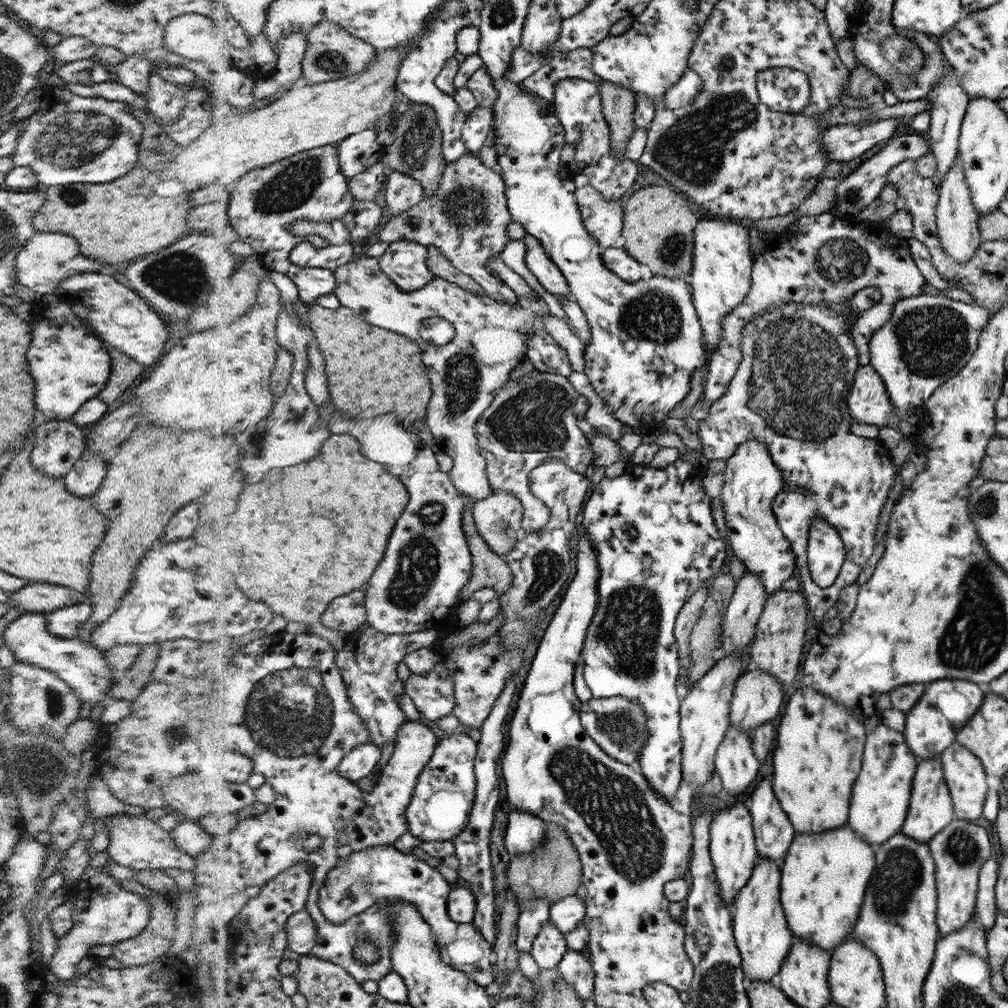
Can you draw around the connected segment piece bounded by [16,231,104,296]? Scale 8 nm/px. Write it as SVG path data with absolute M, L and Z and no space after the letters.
M35 231L16 255L16 274L19 284L32 288L44 296L53 294L58 285L69 276L83 272L102 272L104 264L82 255L78 246L78 242L72 236Z

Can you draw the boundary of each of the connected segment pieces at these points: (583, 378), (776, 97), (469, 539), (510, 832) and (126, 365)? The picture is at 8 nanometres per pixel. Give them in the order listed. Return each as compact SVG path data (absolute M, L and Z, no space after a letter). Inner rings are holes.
M572 371L567 377L572 384L577 384L581 387L581 392L587 398L589 408L586 415L583 416L586 422L591 424L594 429L598 429L606 438L616 442L621 439L621 436L626 433L624 424L612 415L605 400L602 400L600 395L593 389L585 372Z
M772 68L758 75L759 99L776 112L798 115L811 100L808 76L790 68Z
M471 502L464 508L464 537L466 543L470 545L474 566L471 579L464 587L462 596L467 600L472 598L473 592L490 587L500 597L511 587L513 574L505 560L496 555L478 534L473 517L473 506L474 503Z
M512 808L509 812L504 842L509 854L537 852L547 836L546 822L538 816Z
M107 345L107 351L112 359L112 374L98 397L106 404L111 404L122 396L126 388L134 384L134 380L144 372L144 366L113 346Z

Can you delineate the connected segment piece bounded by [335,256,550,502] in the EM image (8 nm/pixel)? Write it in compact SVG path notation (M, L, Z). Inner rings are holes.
M370 256L337 268L335 275L339 280L335 293L343 306L353 309L358 318L372 320L376 326L422 342L420 330L429 320L442 317L456 325L457 337L450 344L424 346L424 362L428 364L432 388L436 388L430 404L428 430L433 433L437 450L455 461L450 474L456 488L468 494L474 502L487 499L492 489L487 478L487 460L479 449L476 426L494 402L495 392L504 386L510 373L526 358L527 334L543 328L543 322L537 316L550 313L544 299L521 296L515 305L502 304L486 295L476 296L438 275L426 287L408 291L384 272L380 258Z

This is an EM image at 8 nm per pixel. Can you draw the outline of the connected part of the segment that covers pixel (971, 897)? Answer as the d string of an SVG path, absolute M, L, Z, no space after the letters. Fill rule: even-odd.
M955 818L943 831L930 840L929 847L938 869L940 936L962 931L975 916L978 900L979 875L983 864L990 859L992 842L982 826L974 826Z

